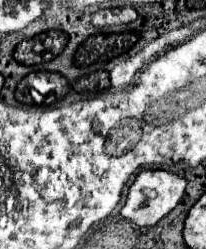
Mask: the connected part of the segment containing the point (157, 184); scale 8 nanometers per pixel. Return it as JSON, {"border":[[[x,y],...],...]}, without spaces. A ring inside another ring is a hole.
{"border":[[[143,170],[129,186],[121,218],[137,226],[155,226],[183,198],[187,182],[165,170]]]}

